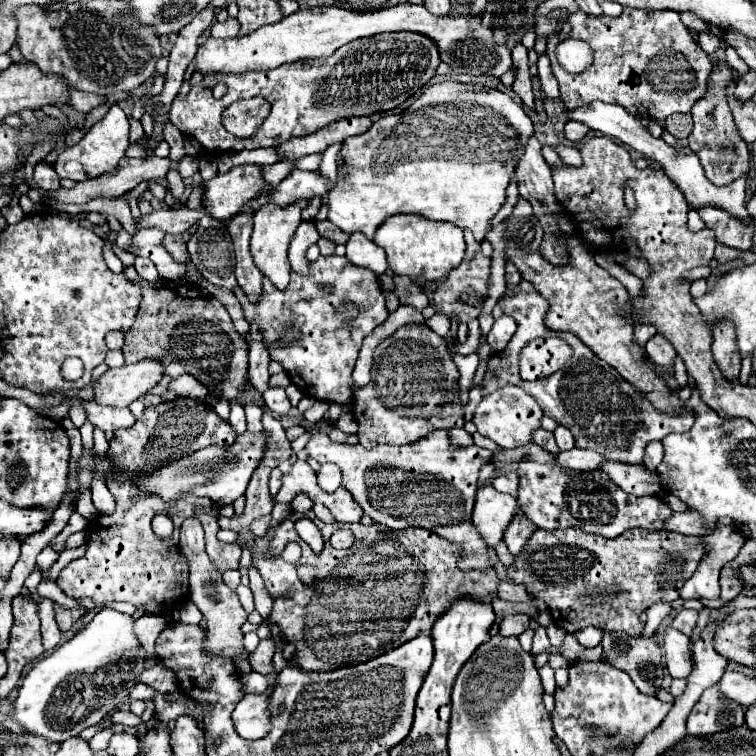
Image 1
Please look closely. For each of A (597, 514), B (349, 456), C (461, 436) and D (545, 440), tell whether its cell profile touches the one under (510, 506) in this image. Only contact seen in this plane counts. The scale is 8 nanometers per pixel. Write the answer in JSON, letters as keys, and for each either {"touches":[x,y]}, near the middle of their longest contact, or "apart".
{"A":{"touches":[518,504]},"B":{"touches":[474,523]},"C":"apart","D":"apart"}

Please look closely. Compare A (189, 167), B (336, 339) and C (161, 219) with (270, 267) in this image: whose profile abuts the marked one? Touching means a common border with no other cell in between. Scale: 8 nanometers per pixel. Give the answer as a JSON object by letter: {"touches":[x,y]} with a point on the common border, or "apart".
{"A":"apart","B":{"touches":[275,285]},"C":"apart"}

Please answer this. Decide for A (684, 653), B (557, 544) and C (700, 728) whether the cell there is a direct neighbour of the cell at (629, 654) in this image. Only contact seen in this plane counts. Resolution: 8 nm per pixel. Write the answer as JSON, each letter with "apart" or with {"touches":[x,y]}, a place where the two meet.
{"A":{"touches":[663,653]},"B":{"touches":[622,631]},"C":"apart"}

